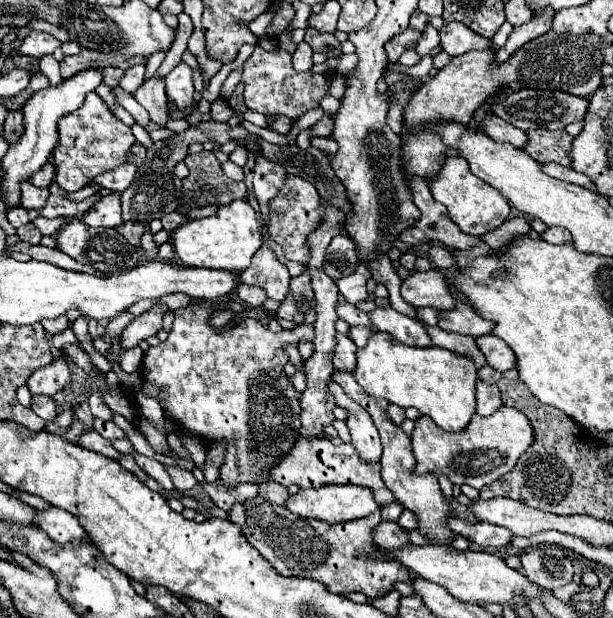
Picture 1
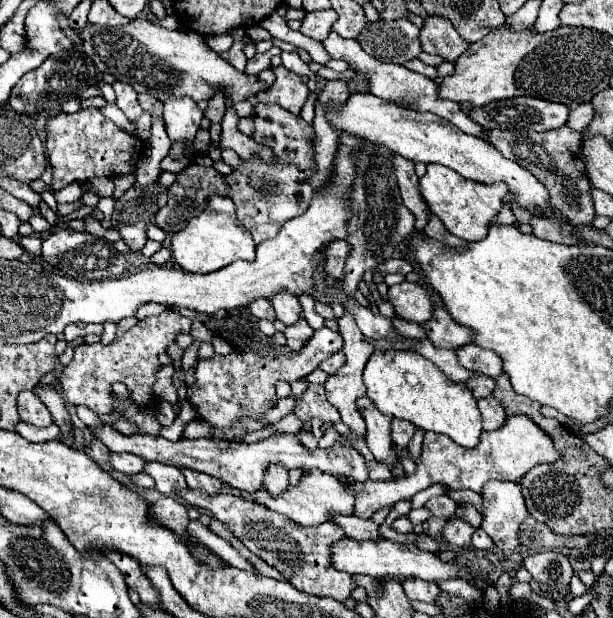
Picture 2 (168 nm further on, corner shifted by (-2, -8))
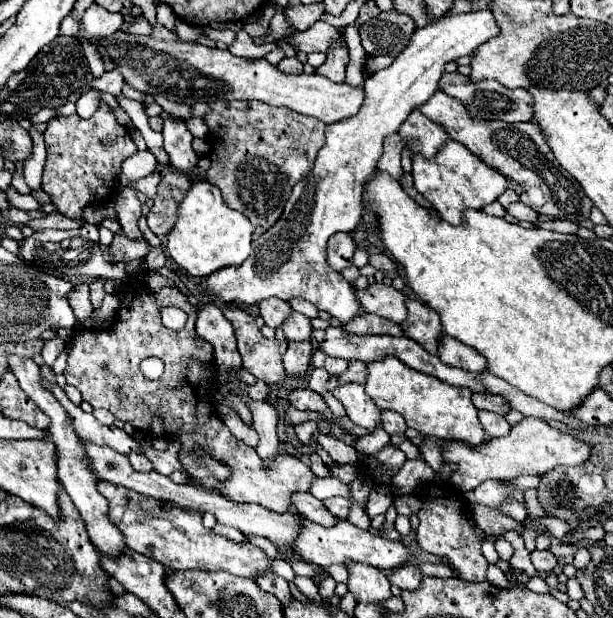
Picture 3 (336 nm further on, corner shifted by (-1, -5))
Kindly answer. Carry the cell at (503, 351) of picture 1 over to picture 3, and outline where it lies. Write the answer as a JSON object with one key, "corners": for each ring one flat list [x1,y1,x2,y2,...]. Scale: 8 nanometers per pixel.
{"corners":[[441,336,439,340,439,350,437,356,447,364,471,372,483,372,487,364,483,364,483,356,475,352,473,348,467,348,463,342,451,338,451,336]]}

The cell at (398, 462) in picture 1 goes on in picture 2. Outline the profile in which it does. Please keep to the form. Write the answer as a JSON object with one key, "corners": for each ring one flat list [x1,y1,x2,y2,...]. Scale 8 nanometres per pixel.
{"corners":[[360,397,356,401,356,407,358,407,358,411,364,417,366,427,368,427,368,433,366,433,368,449,372,451,372,455,378,463,388,465,390,471,394,471,394,467,398,463,398,451,396,451,396,445,390,437,392,415,380,413,368,397]]}

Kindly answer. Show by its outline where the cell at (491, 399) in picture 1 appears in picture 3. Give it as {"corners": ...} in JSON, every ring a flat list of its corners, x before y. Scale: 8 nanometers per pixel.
{"corners":[[479,410,479,422,483,426,483,430,487,432,487,436,495,438,495,436,507,436,511,426,507,424,505,416,495,414,495,412,487,412,487,410]]}

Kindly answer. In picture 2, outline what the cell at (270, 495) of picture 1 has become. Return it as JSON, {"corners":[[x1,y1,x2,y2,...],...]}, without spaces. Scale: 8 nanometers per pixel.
{"corners":[[268,467,268,475,264,475,264,487,272,497,278,497,288,489,288,471,284,471,284,467]]}

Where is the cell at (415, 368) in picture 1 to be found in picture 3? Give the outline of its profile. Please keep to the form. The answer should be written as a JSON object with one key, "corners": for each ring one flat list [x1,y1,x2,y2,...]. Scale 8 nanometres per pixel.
{"corners":[[393,356,369,362,367,370,369,374,365,382,365,392,371,396,379,410,399,412,405,418,407,426,415,428,423,436,433,436,441,440,461,440,473,446,483,444,485,432,479,424,477,408,471,402,473,392,467,392,467,388,455,388,423,372,415,372]]}

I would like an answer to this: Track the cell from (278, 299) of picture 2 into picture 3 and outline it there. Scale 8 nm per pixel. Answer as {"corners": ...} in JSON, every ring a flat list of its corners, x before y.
{"corners":[[293,312,285,324,283,324,283,332,285,332,285,338,287,342,305,342,305,340,311,340,311,322,307,316,299,314,299,312]]}

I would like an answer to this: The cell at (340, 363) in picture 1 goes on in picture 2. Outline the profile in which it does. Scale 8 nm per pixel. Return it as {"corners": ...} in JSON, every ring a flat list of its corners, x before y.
{"corners":[[336,351,336,353,332,353,328,359,324,359,322,363,320,363,320,369,322,371,326,371,328,375,332,375,332,373,336,373,342,365,344,365,344,353,342,351]]}

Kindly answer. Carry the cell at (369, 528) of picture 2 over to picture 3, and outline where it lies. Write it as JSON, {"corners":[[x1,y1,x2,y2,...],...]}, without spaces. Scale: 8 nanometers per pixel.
{"corners":[[293,492,291,494,291,504,293,508,307,520,317,522,317,524,335,524,335,516,323,508,323,502,311,496,309,492]]}

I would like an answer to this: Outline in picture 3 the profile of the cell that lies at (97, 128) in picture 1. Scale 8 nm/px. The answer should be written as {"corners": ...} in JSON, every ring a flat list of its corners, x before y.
{"corners":[[101,102,97,112,87,120,77,114,51,118,45,130,45,146,47,160,41,190,51,198,51,204,57,206,57,212,71,220,83,220,85,206,99,204,115,194,123,160,137,152,127,128,115,120,105,102]]}

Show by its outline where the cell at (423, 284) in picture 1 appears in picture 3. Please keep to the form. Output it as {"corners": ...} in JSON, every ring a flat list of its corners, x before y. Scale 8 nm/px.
{"corners":[[373,282,367,288,355,290,355,292,357,292,357,300,365,312,377,314,377,316,387,318,397,324,401,324,407,318,407,308,403,308,405,294,395,290,393,286]]}

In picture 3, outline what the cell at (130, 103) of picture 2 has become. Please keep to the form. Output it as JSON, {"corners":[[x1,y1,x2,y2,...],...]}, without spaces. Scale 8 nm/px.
{"corners":[[111,70,111,72,103,72,99,78,93,78,93,88,119,96,121,88,123,88,123,76,119,70]]}

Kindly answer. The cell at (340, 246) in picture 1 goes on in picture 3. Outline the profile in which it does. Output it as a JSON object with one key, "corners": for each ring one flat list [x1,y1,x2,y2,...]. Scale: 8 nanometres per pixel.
{"corners":[[345,232,333,234,327,240,327,264,331,264,331,268,335,268,335,270,343,270,343,268,351,266,355,248,357,248,357,244,351,238,351,234,345,234]]}

